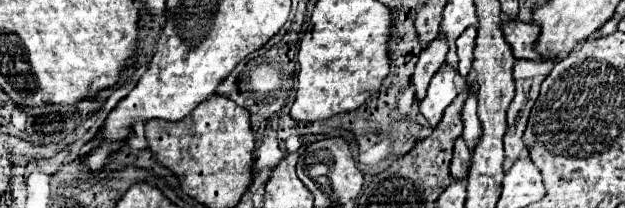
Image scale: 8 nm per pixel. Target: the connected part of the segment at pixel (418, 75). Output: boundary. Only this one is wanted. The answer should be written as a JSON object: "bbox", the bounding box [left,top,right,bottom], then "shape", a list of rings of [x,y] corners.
{"bbox":[412,32,448,100],"shape":[[[440,32],[440,36],[422,50],[416,70],[412,74],[412,82],[416,88],[416,100],[422,100],[426,96],[428,82],[434,76],[434,72],[440,68],[440,64],[446,60],[446,54],[448,54],[448,42],[446,42],[446,36]]]}

